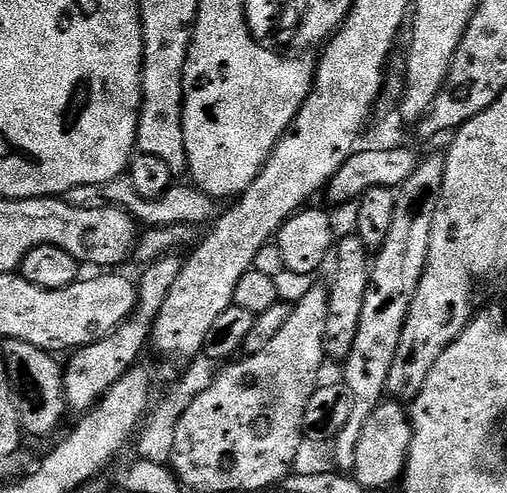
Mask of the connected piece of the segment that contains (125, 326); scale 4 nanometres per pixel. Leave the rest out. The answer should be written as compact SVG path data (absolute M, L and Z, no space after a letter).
M176 254L163 256L160 260L153 260L138 279L136 290L136 308L131 316L120 327L115 328L110 336L101 340L94 340L84 348L75 349L71 353L72 361L66 364L64 374L64 394L68 397L69 409L83 414L89 408L97 407L109 392L131 368L137 367L140 351L144 343L149 343L152 327L156 324L158 314L162 310L162 302L166 302L166 294L174 286L178 274L182 274L184 260Z

